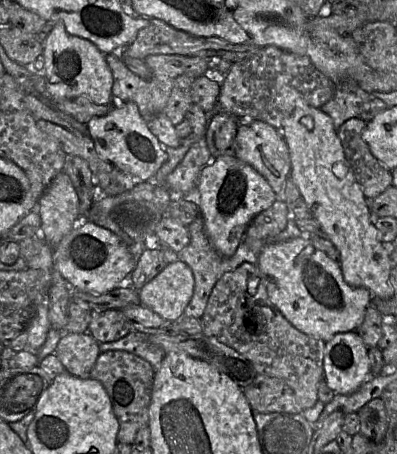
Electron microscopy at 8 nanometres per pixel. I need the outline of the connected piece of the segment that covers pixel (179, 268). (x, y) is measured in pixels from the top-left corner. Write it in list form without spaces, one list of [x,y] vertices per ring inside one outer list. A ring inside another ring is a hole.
[[[182,260],[167,264],[150,282],[138,290],[139,302],[163,319],[178,321],[194,291],[194,276]]]

